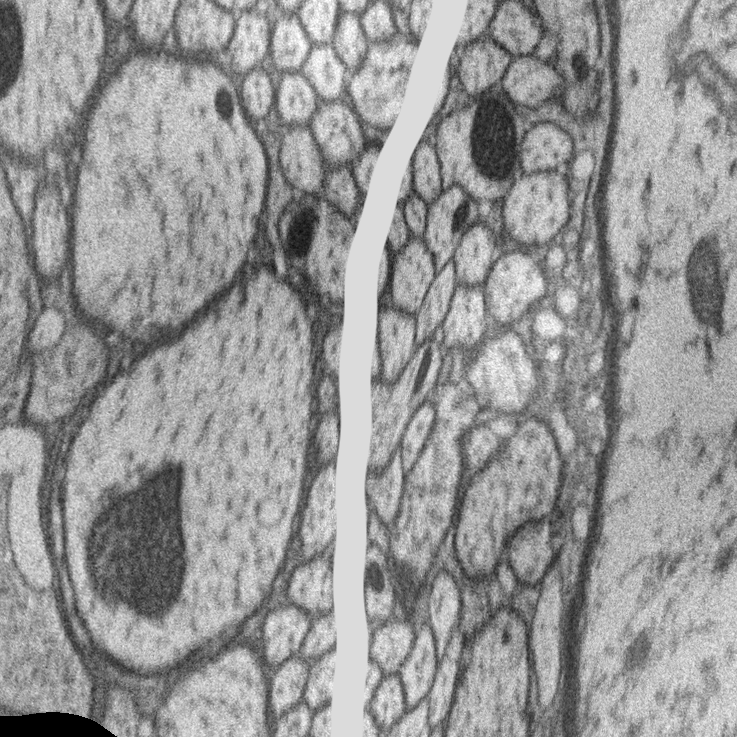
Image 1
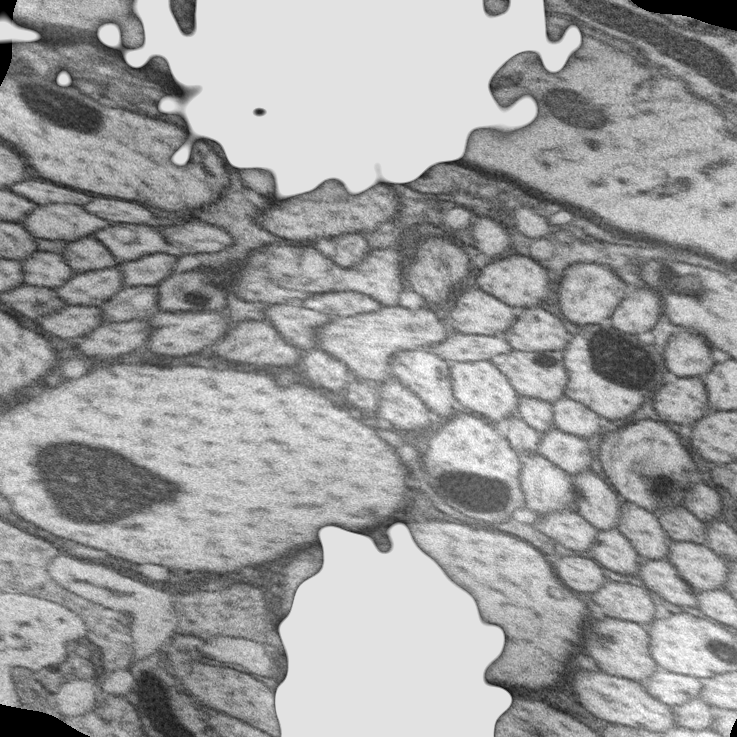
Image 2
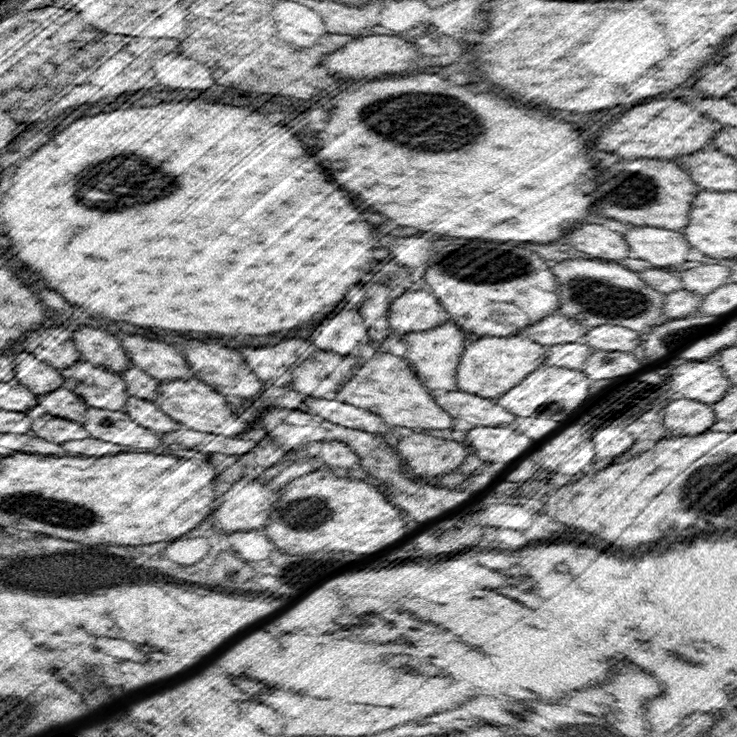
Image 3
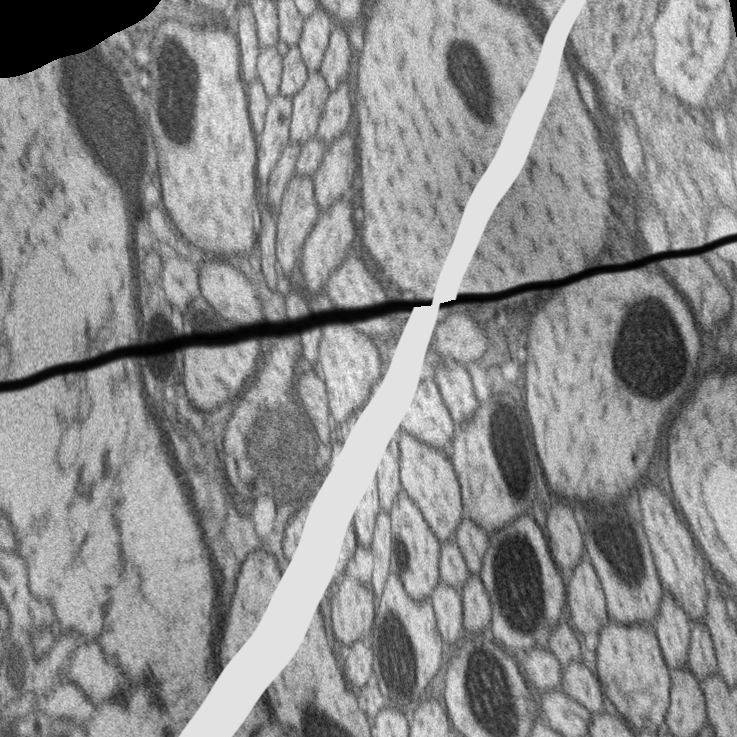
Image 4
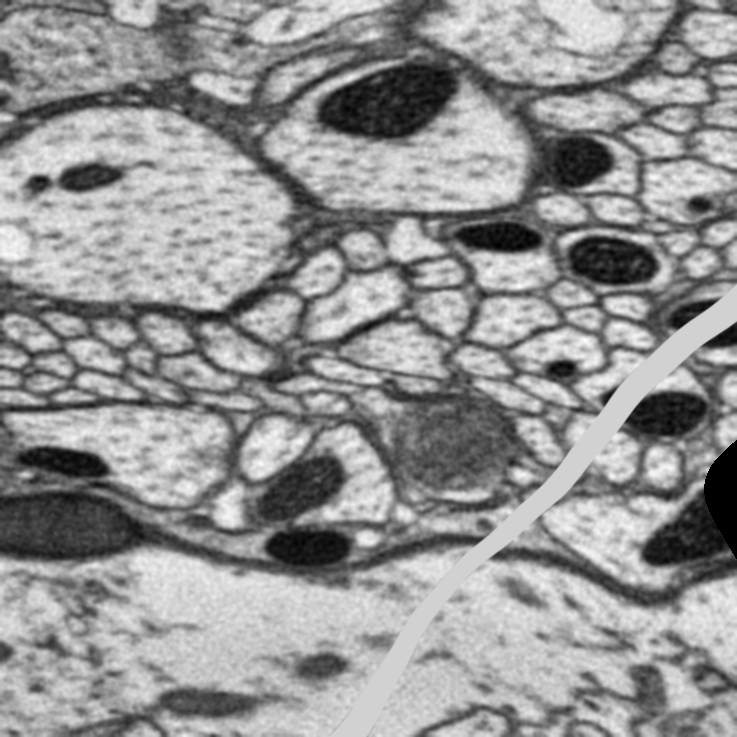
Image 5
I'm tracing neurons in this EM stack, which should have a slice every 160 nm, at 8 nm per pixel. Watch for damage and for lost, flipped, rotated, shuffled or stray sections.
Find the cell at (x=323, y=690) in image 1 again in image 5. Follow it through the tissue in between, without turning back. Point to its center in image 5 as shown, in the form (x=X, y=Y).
(x=90, y=354)

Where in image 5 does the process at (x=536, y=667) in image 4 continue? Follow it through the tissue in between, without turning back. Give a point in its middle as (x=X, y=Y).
(x=704, y=262)

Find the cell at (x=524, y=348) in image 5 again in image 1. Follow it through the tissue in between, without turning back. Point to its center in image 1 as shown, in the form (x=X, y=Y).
(x=446, y=220)

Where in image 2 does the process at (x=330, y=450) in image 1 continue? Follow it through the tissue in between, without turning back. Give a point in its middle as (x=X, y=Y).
(x=328, y=371)

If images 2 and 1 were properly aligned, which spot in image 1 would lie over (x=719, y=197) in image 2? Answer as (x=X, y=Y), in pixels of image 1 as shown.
(x=664, y=124)

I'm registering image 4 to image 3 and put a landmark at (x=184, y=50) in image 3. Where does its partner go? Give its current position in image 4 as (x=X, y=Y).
(x=647, y=122)

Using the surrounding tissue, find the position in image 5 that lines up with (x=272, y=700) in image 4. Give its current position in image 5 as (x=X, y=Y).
(x=658, y=597)

